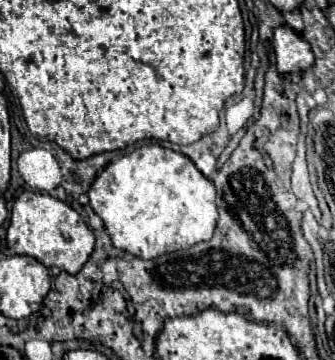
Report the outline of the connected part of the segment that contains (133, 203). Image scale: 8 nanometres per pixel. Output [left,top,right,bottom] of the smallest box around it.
[89,144,219,260]

